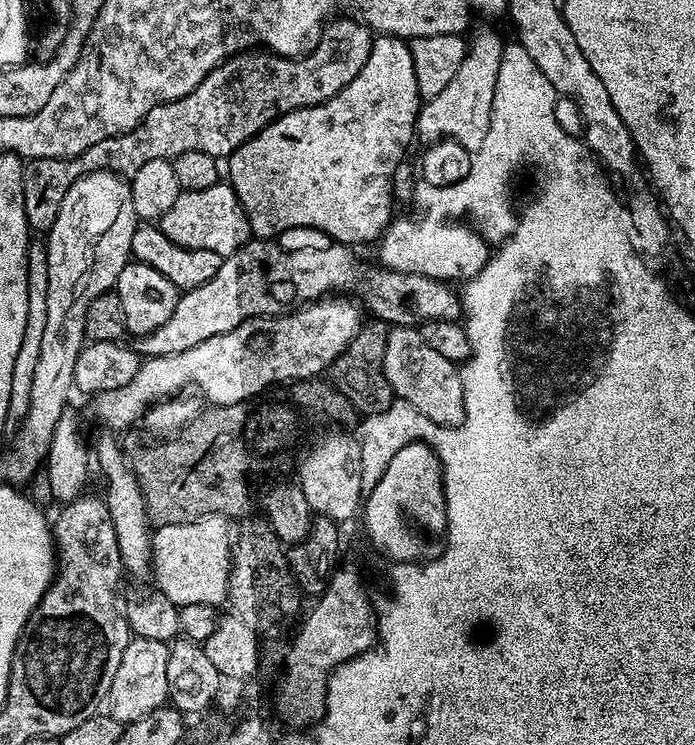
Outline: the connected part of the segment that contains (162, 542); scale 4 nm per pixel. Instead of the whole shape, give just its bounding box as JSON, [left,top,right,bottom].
[151,516,234,606]

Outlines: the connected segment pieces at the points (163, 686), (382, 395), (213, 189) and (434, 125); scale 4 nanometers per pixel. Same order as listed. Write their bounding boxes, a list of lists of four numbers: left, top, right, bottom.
[[106,638,169,725],[330,319,393,417],[158,182,252,257],[416,28,505,152]]

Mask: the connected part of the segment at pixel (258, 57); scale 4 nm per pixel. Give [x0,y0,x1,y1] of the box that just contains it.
[24,18,374,233]

